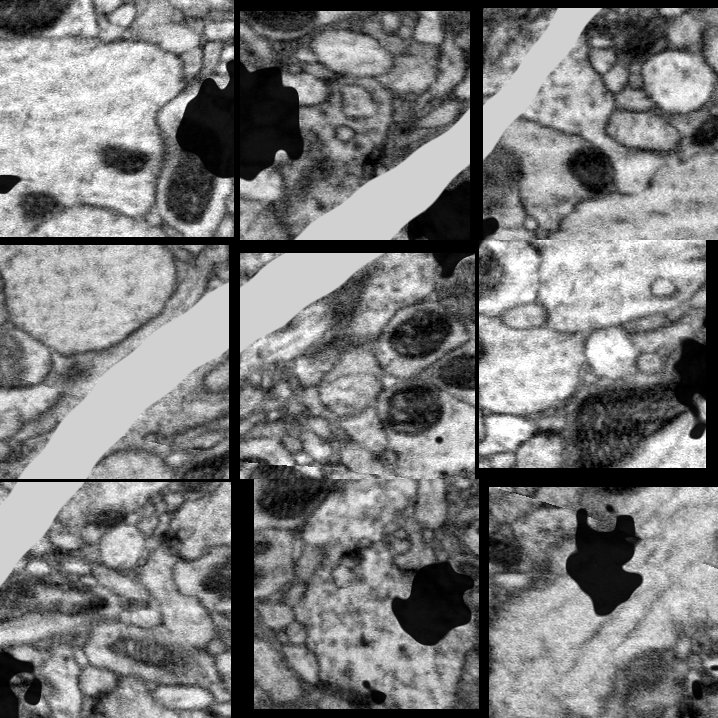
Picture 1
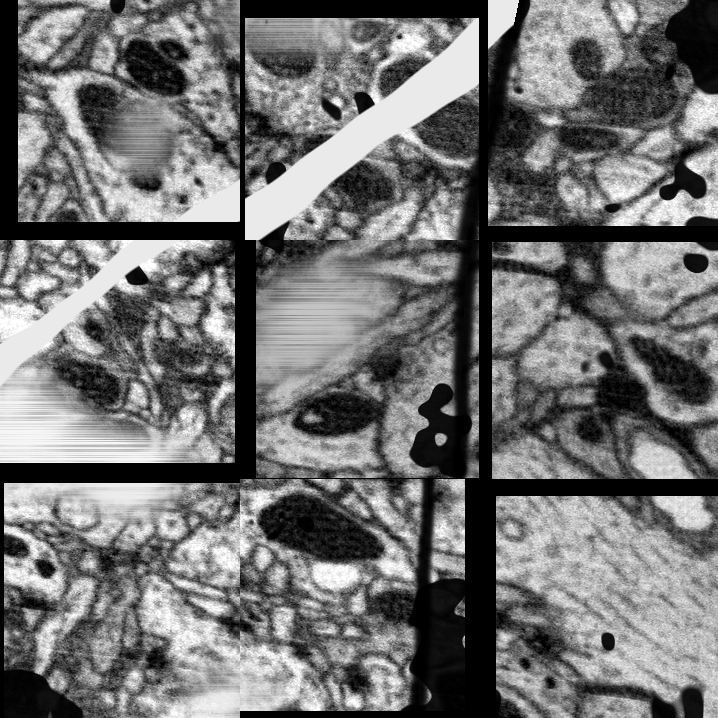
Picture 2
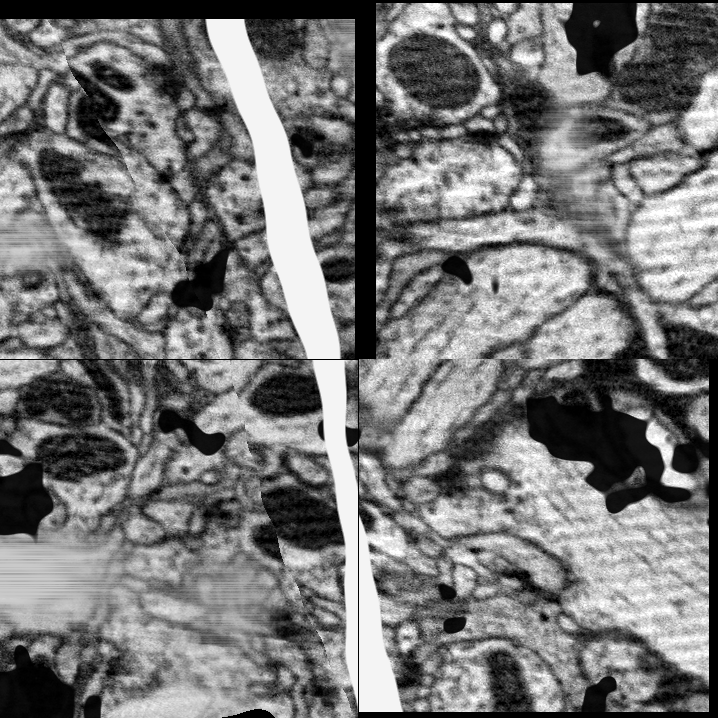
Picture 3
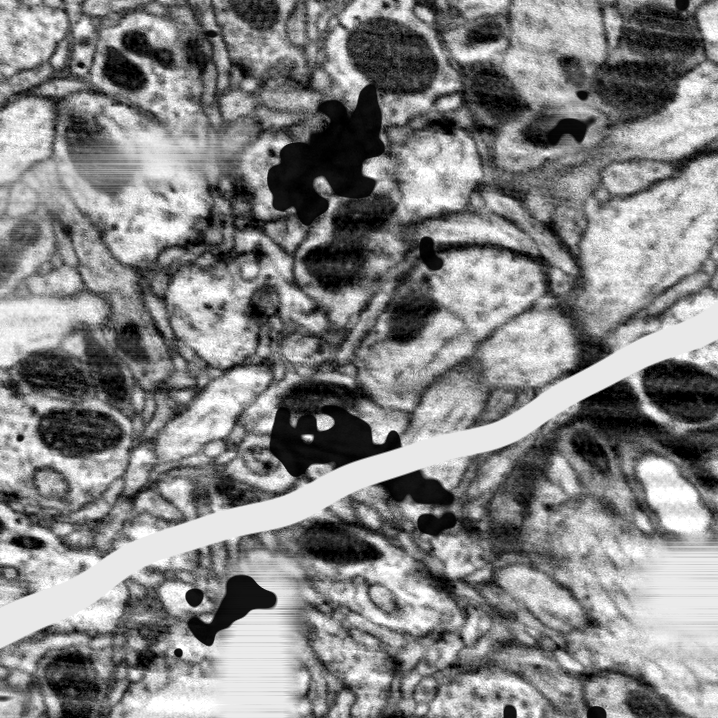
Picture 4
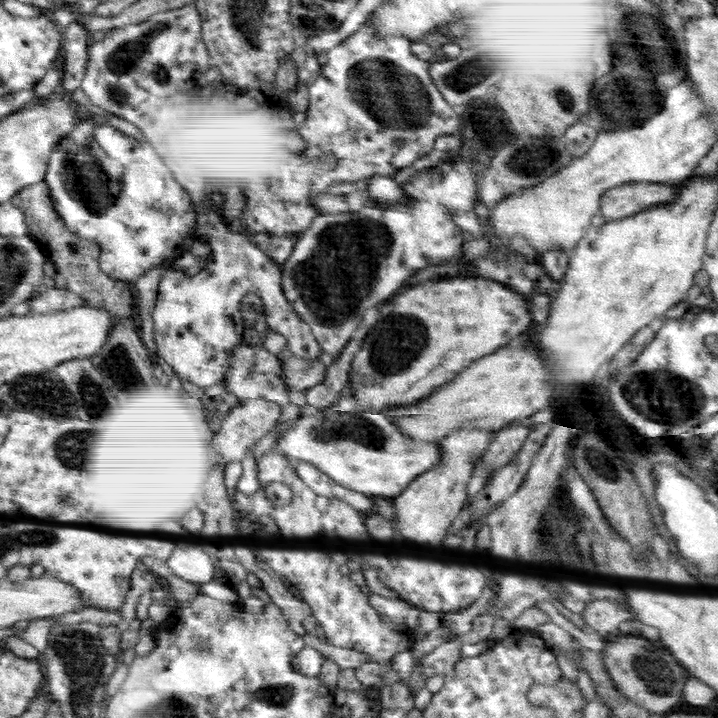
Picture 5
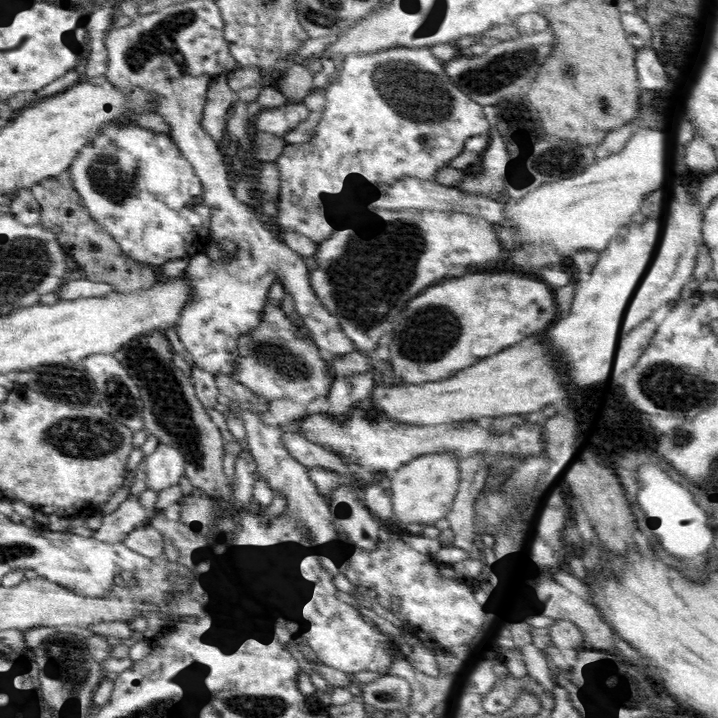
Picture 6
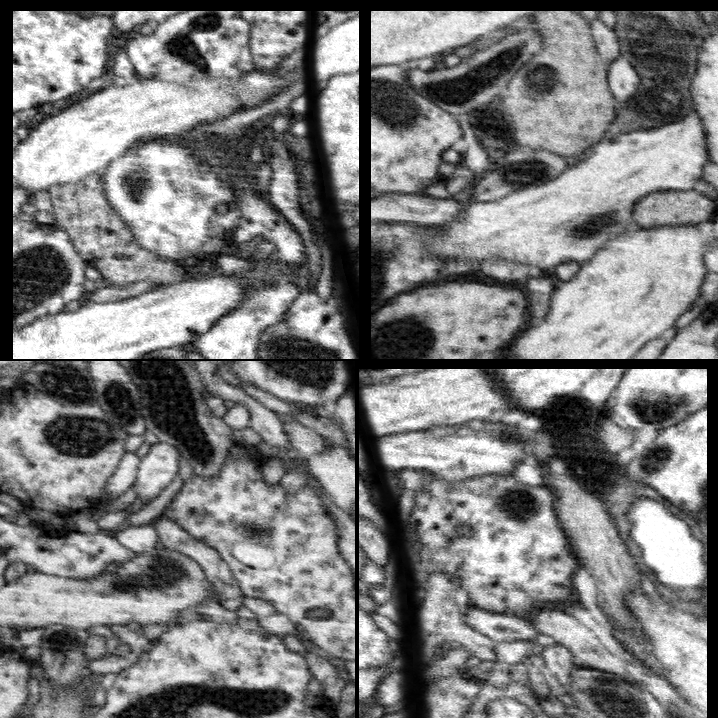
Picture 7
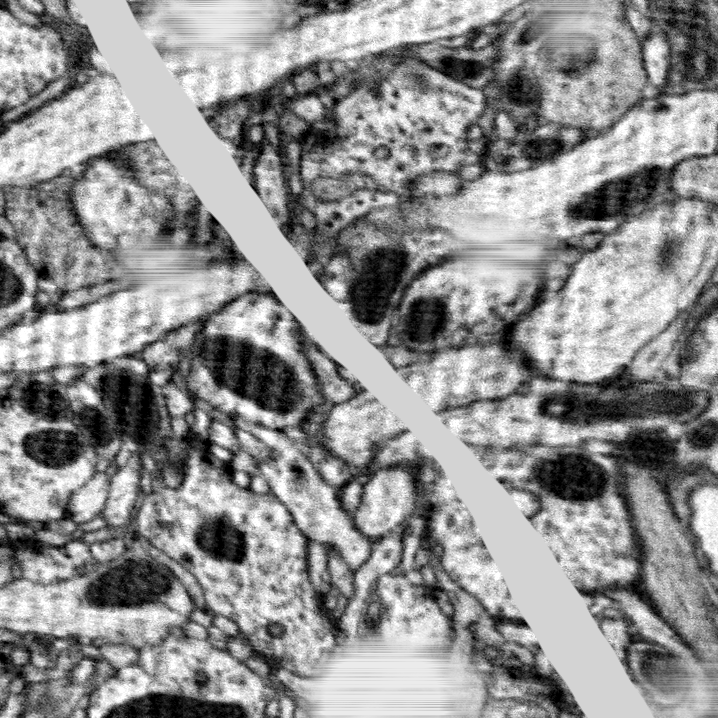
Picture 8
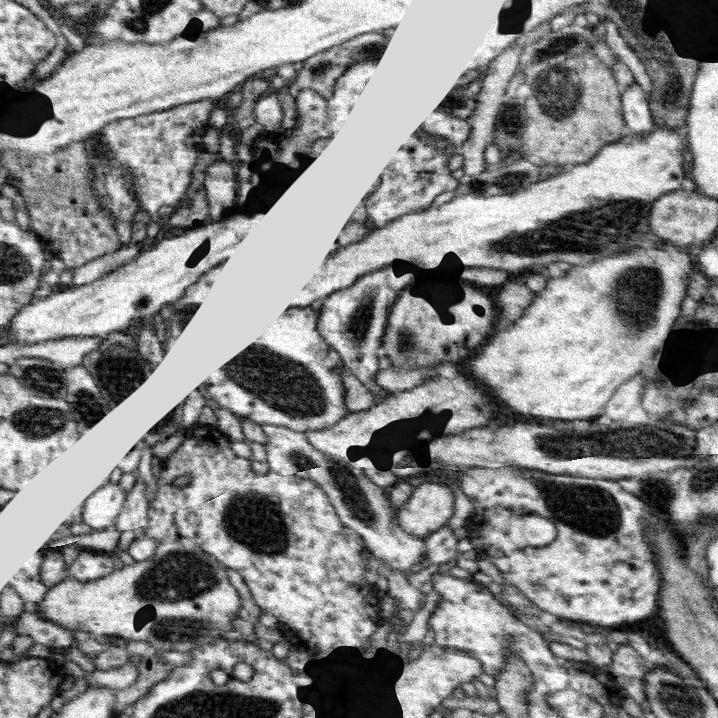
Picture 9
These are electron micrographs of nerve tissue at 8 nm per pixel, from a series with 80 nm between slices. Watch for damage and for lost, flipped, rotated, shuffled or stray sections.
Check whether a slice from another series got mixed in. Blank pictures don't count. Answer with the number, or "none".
1

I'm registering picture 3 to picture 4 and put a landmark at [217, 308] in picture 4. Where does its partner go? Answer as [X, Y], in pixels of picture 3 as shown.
[207, 349]

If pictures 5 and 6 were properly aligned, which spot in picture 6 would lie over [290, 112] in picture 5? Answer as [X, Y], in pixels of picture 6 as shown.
[312, 109]

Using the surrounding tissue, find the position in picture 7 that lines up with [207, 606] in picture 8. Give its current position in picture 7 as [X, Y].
[239, 592]

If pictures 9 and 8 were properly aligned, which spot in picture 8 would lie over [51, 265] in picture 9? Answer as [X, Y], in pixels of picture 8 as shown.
[43, 287]

